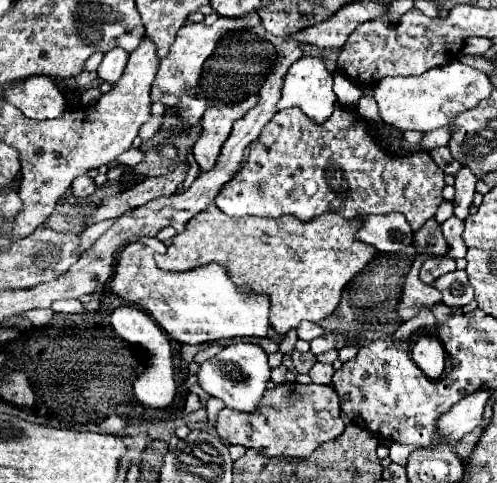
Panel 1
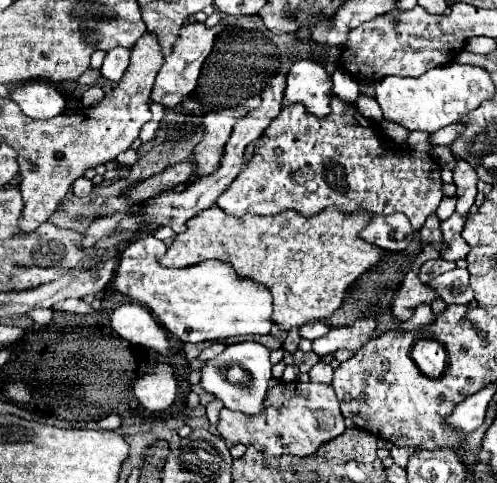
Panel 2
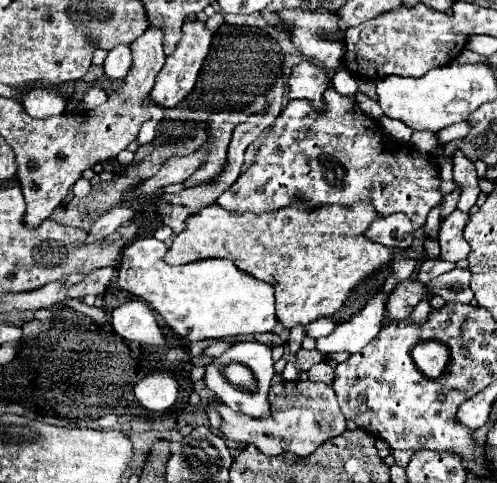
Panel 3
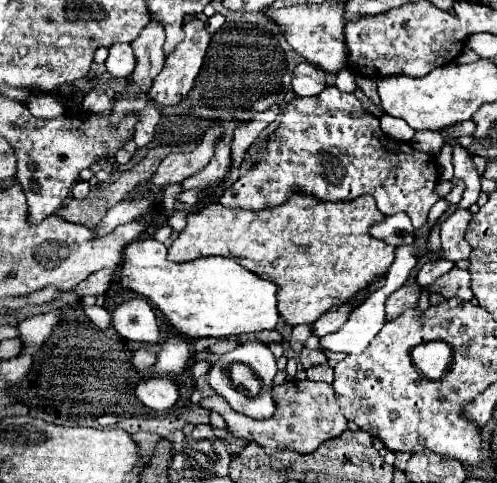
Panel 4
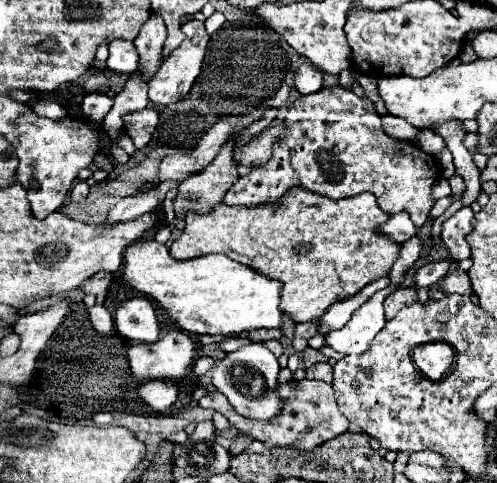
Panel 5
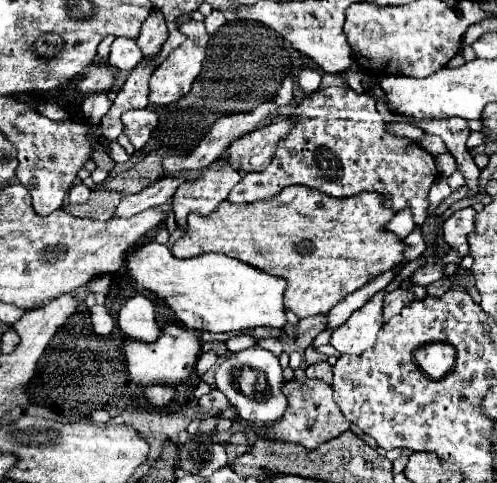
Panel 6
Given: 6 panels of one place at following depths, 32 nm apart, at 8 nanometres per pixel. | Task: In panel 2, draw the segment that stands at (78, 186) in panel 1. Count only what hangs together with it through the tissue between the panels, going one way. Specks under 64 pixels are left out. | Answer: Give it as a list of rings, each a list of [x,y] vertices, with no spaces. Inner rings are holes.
[[[86,176],[78,178],[78,180],[72,184],[74,196],[88,196],[88,194],[92,192],[92,188],[94,188],[94,184],[92,184],[92,180],[88,180]]]

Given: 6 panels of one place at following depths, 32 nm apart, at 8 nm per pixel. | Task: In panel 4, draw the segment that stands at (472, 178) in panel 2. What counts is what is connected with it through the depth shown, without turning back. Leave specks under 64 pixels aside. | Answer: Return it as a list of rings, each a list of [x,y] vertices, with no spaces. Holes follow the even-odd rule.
[[[454,144],[454,178],[462,180],[466,186],[462,200],[458,202],[458,208],[468,210],[478,200],[480,176],[476,172],[476,166],[474,166],[470,154],[460,144]]]

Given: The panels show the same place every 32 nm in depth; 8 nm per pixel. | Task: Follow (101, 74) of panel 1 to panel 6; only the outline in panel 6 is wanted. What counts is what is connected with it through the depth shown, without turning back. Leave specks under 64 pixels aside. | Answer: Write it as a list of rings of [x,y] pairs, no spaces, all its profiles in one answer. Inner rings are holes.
[[[116,38],[110,46],[110,56],[108,56],[108,66],[114,66],[118,70],[130,72],[136,68],[142,60],[142,52],[136,46],[134,40],[130,38]]]

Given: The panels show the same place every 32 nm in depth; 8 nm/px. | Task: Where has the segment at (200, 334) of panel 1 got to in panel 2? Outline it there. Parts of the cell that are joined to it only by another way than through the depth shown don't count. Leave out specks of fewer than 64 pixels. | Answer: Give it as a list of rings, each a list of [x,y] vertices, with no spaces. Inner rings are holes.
[[[144,236],[136,242],[130,242],[122,254],[120,254],[120,264],[116,268],[114,276],[114,290],[120,294],[126,294],[132,302],[138,302],[146,306],[158,322],[178,340],[182,342],[206,342],[206,340],[224,340],[232,336],[250,336],[250,334],[268,334],[272,324],[272,294],[268,288],[252,282],[252,280],[242,280],[232,272],[232,268],[224,262],[218,260],[208,260],[202,264],[196,264],[192,268],[164,268],[158,264],[156,256],[166,253],[166,244],[156,240],[154,236]]]

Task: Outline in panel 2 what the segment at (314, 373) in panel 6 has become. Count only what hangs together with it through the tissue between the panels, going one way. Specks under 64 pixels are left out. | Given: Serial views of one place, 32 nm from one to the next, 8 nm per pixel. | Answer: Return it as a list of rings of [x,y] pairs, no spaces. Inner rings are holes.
[[[324,362],[314,364],[312,370],[308,372],[310,380],[312,380],[312,382],[320,382],[320,384],[332,384],[332,374],[334,374],[332,366],[330,366],[330,364],[324,364]]]

